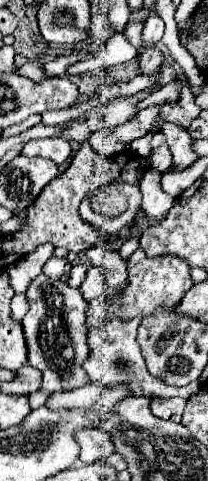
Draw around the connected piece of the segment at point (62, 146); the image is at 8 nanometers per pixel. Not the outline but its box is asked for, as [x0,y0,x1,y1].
[22,137,72,165]

